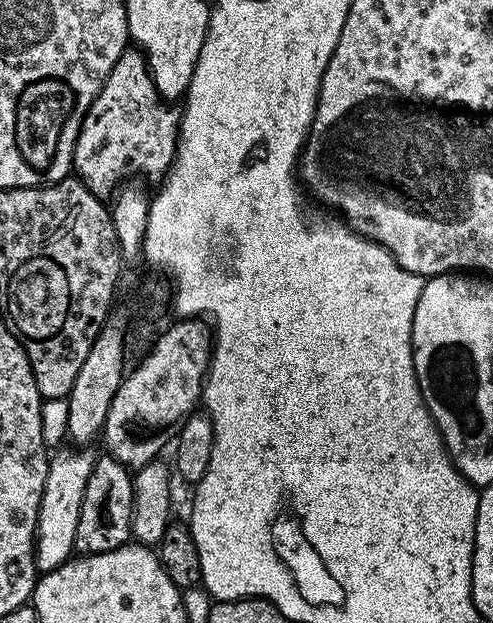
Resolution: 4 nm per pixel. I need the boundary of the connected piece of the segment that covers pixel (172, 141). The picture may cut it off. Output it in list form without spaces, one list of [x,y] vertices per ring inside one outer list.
[[[127,49],[126,52],[119,57],[116,61],[116,65],[112,69],[112,73],[108,73],[108,77],[104,81],[104,85],[100,89],[98,96],[92,101],[92,105],[88,109],[88,113],[81,119],[80,126],[82,127],[78,131],[78,136],[74,139],[74,171],[73,174],[77,178],[81,179],[89,191],[99,197],[107,197],[106,195],[113,196],[116,188],[119,185],[125,184],[129,175],[143,175],[146,179],[158,179],[161,180],[163,176],[170,170],[170,167],[174,163],[174,156],[176,154],[176,148],[180,138],[180,115],[177,110],[173,111],[171,104],[167,100],[163,99],[158,94],[154,79],[150,75],[150,67],[146,64],[146,57],[138,49]]]

